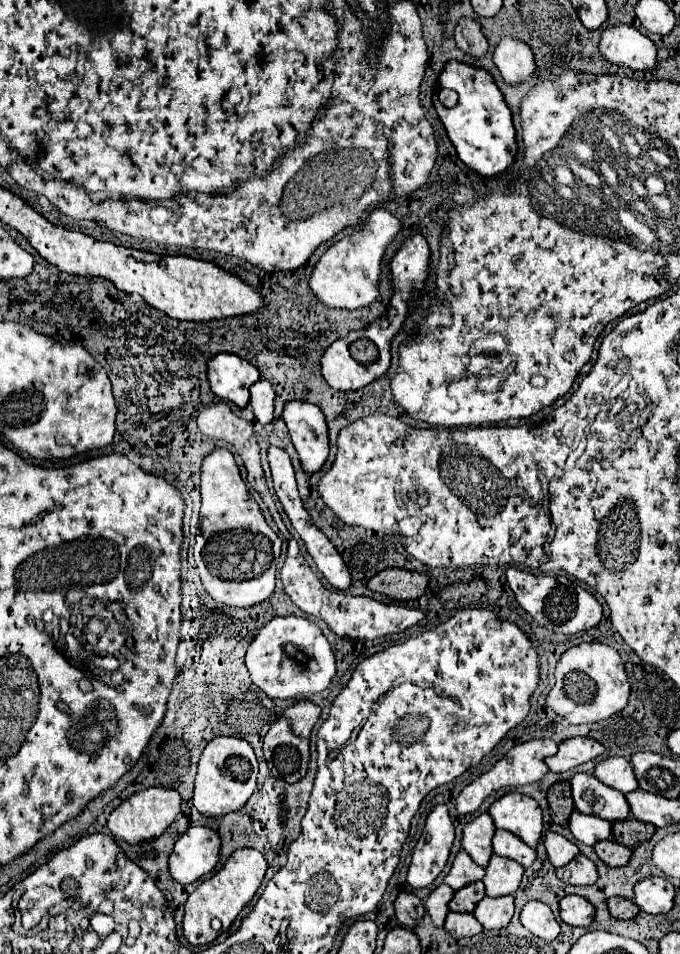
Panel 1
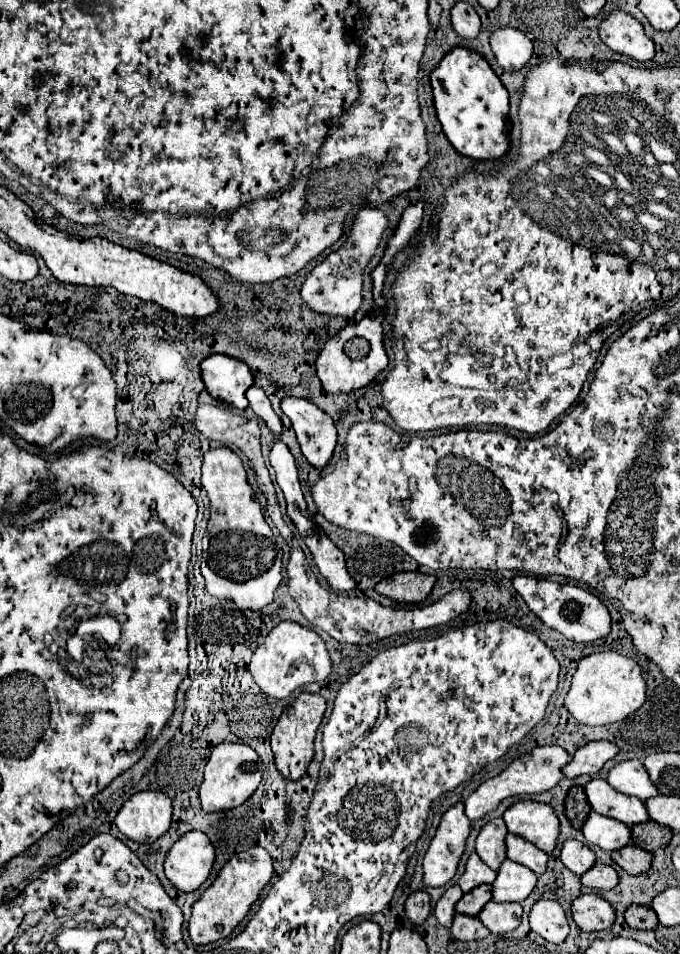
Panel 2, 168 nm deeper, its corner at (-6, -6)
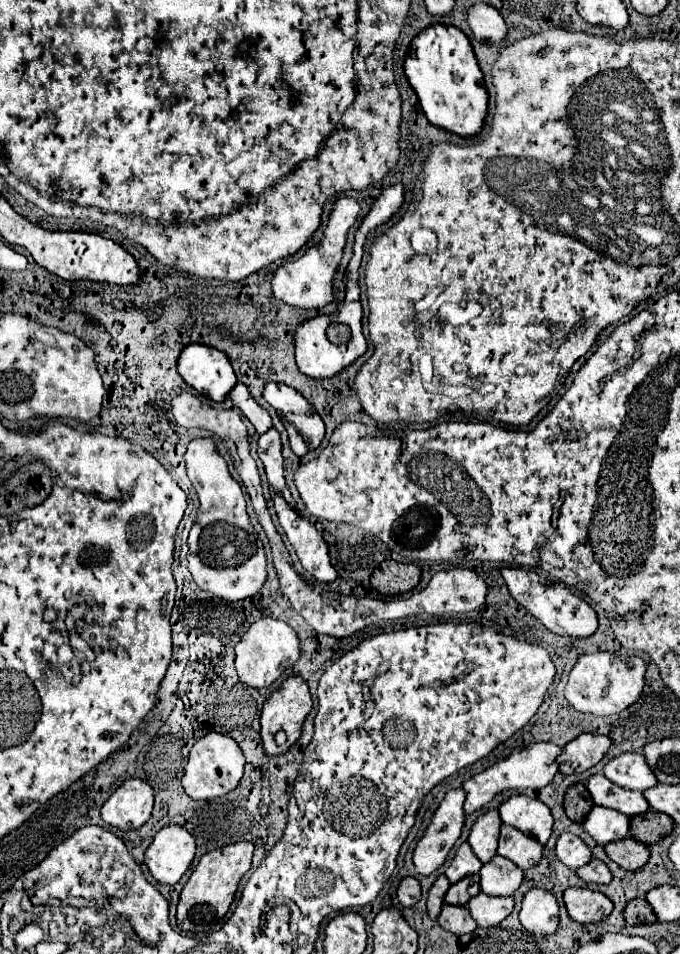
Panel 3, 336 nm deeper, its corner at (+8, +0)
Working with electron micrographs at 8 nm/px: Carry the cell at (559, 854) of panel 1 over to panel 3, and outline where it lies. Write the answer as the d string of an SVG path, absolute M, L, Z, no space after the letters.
M570 832L560 834L560 838L556 842L556 856L562 864L566 864L572 870L578 870L580 866L584 866L592 860L592 852L588 850L588 846Z

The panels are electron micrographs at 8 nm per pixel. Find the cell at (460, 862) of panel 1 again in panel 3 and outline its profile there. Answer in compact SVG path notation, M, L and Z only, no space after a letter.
M464 842L464 844L458 848L458 852L456 852L452 864L446 868L446 876L448 876L448 880L454 884L454 882L458 882L458 880L462 880L462 878L466 878L466 876L478 874L480 868L482 868L482 862L476 858L476 854L472 852L470 844Z

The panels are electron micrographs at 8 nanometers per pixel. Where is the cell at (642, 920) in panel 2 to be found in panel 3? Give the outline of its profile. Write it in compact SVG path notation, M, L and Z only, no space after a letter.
M630 900L630 904L626 904L624 908L624 920L626 924L636 926L636 924L652 924L656 922L656 916L646 900Z

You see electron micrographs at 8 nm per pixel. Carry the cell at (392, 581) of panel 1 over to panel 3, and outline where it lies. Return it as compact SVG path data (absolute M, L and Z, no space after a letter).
M384 560L372 574L370 584L380 594L404 594L420 582L420 568L416 564L402 564Z

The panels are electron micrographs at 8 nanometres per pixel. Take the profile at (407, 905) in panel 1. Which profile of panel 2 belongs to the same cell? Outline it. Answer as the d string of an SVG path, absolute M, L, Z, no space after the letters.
M424 890L412 892L412 894L408 896L408 900L406 900L404 906L406 906L406 916L408 916L414 924L422 924L422 922L428 918L430 910L432 910L432 906L430 906L430 894L424 892Z

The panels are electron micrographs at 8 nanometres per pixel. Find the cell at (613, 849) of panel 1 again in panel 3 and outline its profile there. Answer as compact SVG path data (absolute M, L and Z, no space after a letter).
M624 838L618 842L610 842L604 846L610 860L614 860L624 870L638 870L646 864L648 858L648 846L640 844L634 838Z

